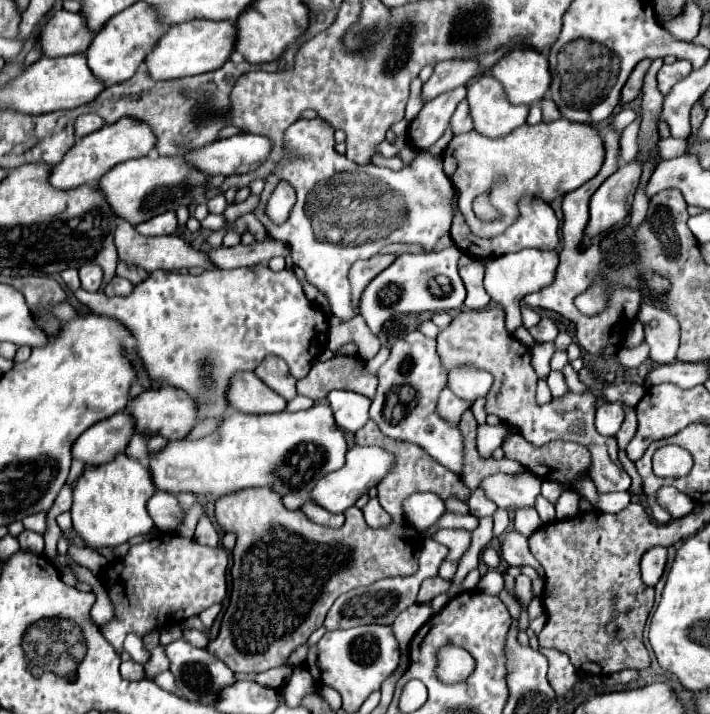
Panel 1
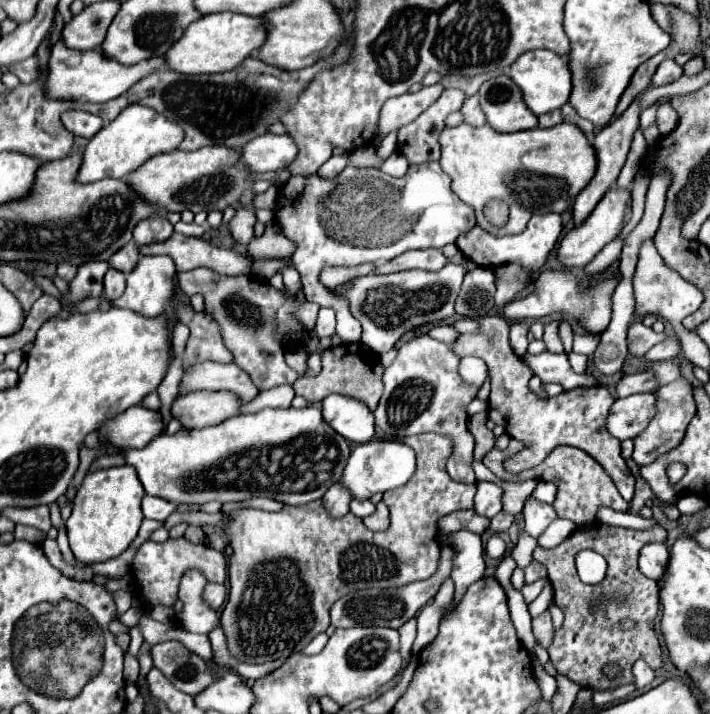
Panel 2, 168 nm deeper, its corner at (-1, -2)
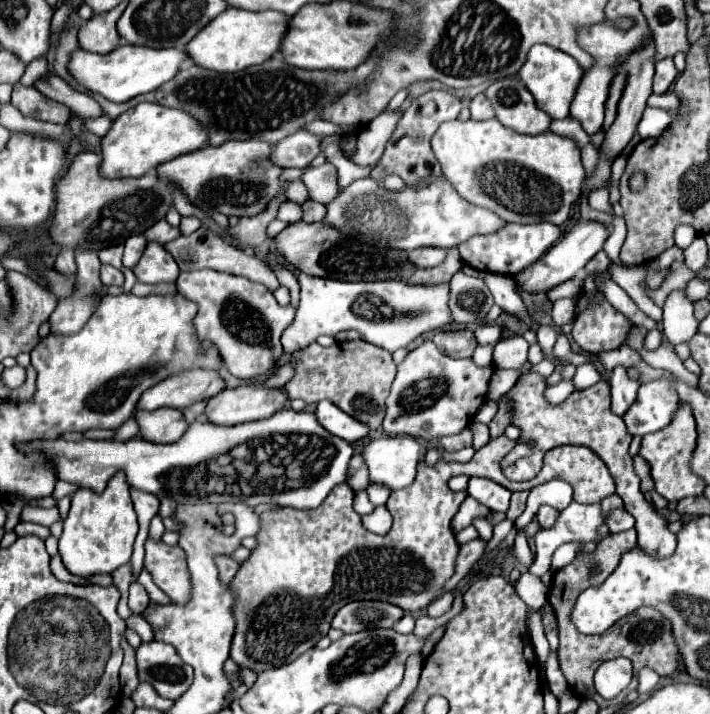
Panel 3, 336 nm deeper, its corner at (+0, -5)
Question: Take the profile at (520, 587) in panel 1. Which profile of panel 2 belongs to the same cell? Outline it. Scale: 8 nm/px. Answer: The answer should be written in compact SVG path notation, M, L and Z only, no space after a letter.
M531 562L527 568L525 568L525 584L531 584L539 578L545 576L545 568L539 564L539 562Z

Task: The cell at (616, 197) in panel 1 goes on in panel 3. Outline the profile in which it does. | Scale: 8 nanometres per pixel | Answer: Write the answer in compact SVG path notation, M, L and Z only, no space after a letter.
M578 221L572 231L562 237L560 243L556 243L554 247L550 247L538 261L534 261L530 267L522 269L522 273L514 275L514 283L518 285L518 289L526 291L526 293L544 293L550 291L552 287L576 277L576 273L580 273L584 269L584 265L602 249L604 241L608 239L610 231L606 225L596 223L596 221Z

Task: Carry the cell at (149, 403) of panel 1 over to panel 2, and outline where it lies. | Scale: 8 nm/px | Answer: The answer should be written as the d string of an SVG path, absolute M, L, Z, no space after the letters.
M185 392L179 394L171 404L171 416L181 422L185 430L215 426L235 414L239 414L241 402L235 394L227 392Z

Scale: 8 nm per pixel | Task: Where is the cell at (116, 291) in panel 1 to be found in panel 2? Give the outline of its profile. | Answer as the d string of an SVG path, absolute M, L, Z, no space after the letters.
M109 268L109 272L105 274L105 296L107 300L115 300L123 294L125 290L125 276L115 270L115 268Z

